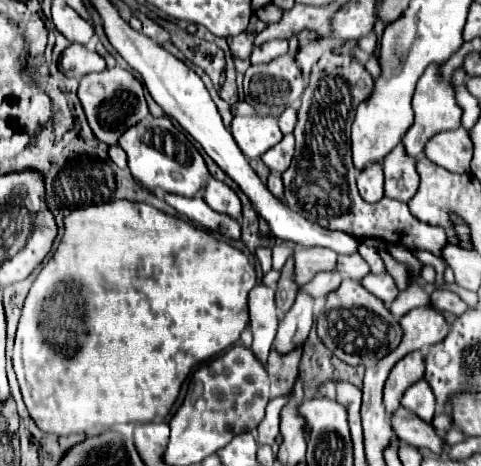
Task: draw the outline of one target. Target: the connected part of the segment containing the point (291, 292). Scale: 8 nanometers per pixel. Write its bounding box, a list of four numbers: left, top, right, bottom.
[276,256,298,312]

